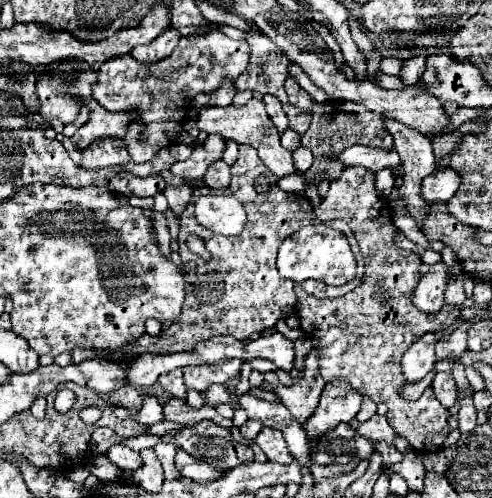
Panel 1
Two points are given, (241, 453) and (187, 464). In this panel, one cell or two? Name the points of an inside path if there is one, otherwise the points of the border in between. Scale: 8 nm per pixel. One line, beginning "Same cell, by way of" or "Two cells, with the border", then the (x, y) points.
Two cells, with the border (178, 448), (186, 451), (189, 455), (198, 457), (205, 463), (209, 463), (214, 469), (226, 472)

